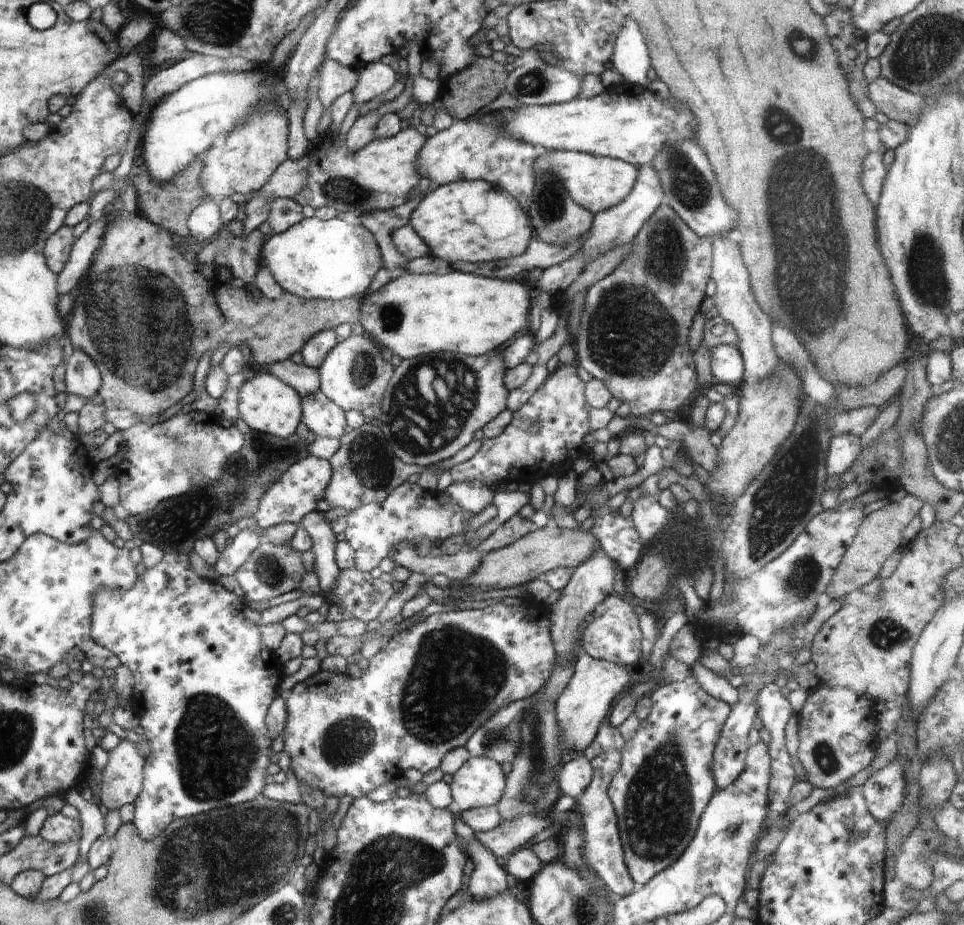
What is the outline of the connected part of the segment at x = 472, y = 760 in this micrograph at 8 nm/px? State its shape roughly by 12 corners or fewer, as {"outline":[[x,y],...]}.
{"outline":[[470,757],[453,774],[454,813],[498,804],[502,766]]}

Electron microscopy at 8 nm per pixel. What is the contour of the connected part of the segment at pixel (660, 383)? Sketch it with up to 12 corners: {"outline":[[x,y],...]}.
{"outline":[[661,203],[588,288],[576,357],[634,416],[701,390],[712,241]]}

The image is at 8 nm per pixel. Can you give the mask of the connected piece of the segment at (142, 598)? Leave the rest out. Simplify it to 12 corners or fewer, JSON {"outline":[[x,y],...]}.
{"outline":[[167,552],[100,586],[150,753],[133,823],[257,798],[283,662]]}

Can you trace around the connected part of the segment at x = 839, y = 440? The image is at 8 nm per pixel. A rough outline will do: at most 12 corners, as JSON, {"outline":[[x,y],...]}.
{"outline":[[833,436],[827,474],[844,474],[858,460],[859,436]]}

